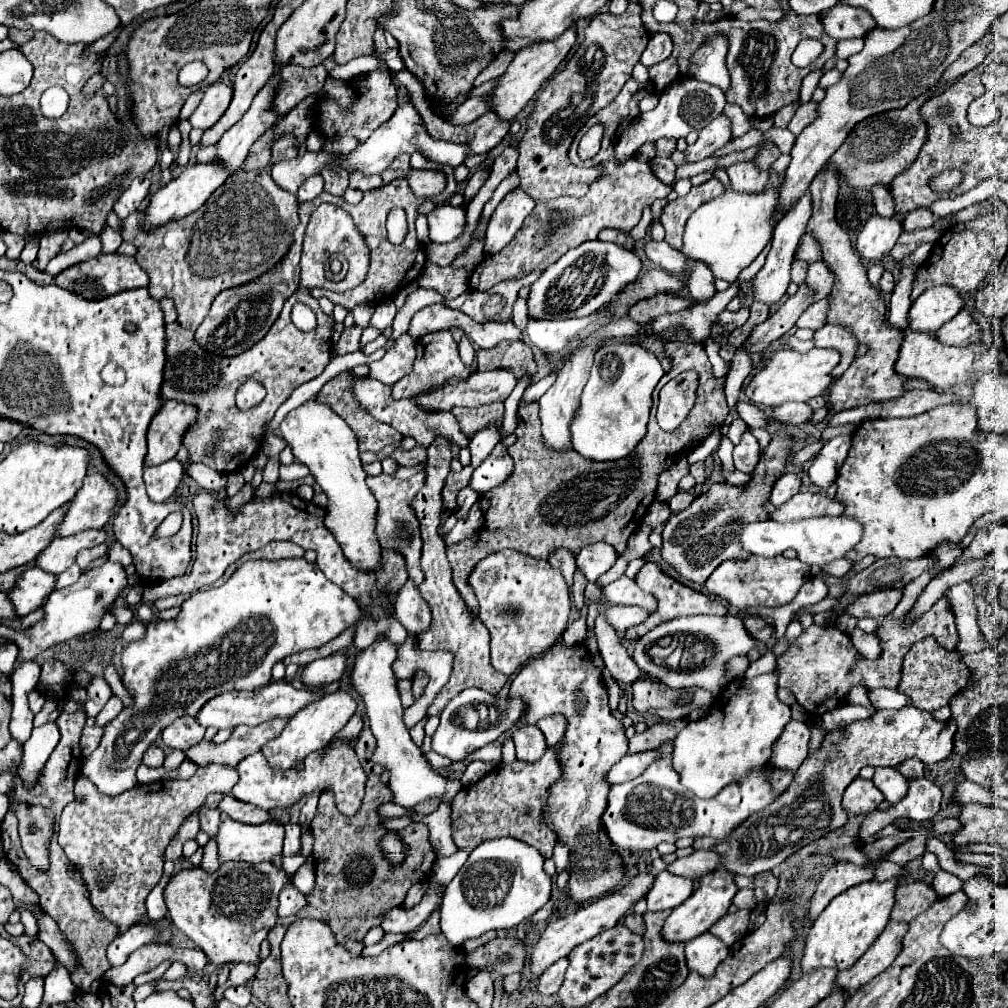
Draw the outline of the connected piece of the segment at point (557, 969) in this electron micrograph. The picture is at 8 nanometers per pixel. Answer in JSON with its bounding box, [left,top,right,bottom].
[537,959,569,995]

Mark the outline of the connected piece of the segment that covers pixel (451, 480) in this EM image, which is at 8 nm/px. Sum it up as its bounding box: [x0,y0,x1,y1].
[441,467,473,523]

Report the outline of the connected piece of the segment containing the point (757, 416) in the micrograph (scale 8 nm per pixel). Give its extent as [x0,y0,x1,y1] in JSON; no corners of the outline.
[737,403,769,429]

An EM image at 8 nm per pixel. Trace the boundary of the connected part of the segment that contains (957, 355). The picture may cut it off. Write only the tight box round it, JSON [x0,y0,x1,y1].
[895,331,987,391]

